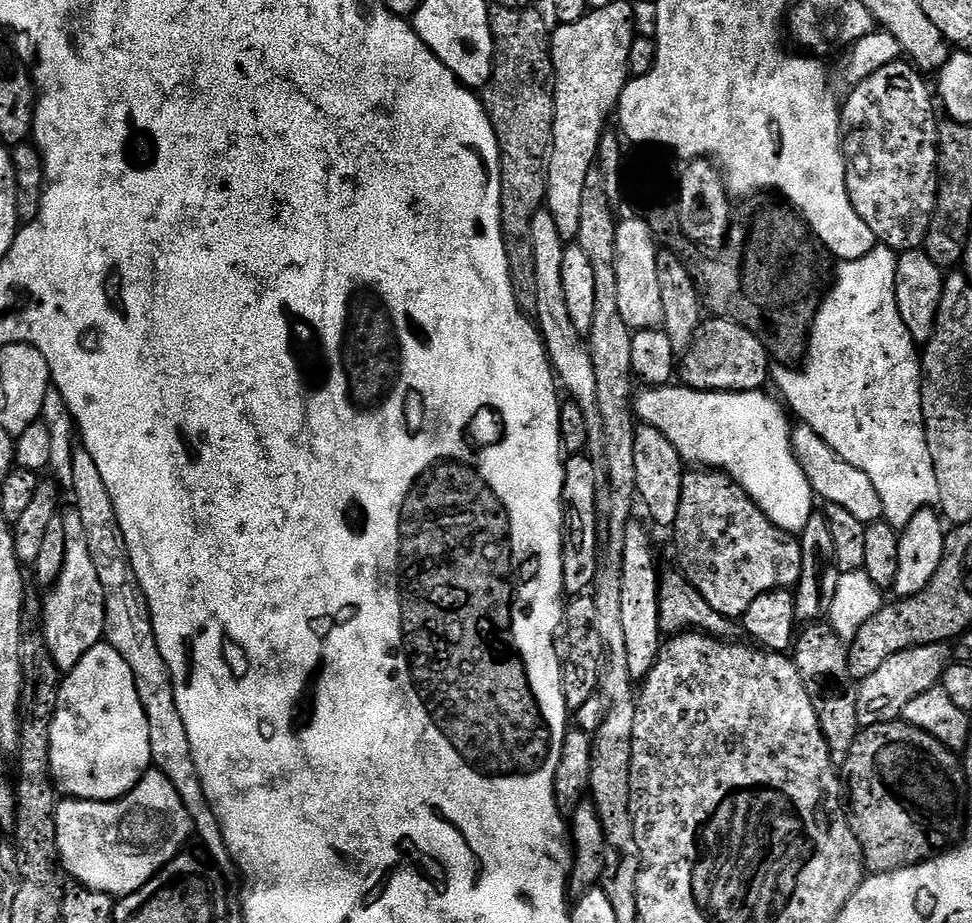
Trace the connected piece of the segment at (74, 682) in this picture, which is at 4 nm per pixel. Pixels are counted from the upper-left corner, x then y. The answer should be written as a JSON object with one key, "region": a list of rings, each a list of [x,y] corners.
{"region":[[[107,642],[95,644],[89,652],[74,666],[72,671],[63,677],[60,685],[60,693],[56,699],[56,713],[54,722],[50,726],[50,766],[52,778],[56,782],[57,789],[65,797],[73,800],[119,800],[152,768],[152,755],[150,754],[150,725],[146,723],[146,710],[142,710],[142,698],[138,698],[138,686],[134,686],[134,670],[122,659],[122,654],[114,650]]]}

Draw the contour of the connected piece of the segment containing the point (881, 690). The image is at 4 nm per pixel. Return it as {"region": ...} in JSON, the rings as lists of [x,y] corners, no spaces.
{"region":[[[947,643],[914,646],[898,654],[890,654],[874,674],[859,681],[855,689],[856,709],[861,729],[872,728],[876,724],[891,724],[899,721],[906,704],[913,702],[920,694],[939,685],[950,663],[950,648]]]}

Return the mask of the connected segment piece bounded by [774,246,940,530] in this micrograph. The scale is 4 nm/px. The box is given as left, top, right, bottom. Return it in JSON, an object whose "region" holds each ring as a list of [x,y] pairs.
{"region":[[[877,246],[870,250],[870,254],[866,254],[857,260],[845,260],[835,269],[834,283],[827,289],[824,301],[821,302],[820,309],[816,311],[816,317],[810,329],[808,351],[802,364],[804,372],[796,372],[800,370],[780,370],[777,376],[775,373],[774,384],[776,380],[777,386],[780,387],[781,393],[779,392],[779,395],[782,397],[783,403],[787,405],[791,415],[799,423],[810,426],[810,430],[814,430],[814,434],[818,434],[818,438],[822,438],[822,442],[826,442],[826,446],[830,446],[830,450],[834,450],[846,462],[850,462],[850,466],[858,466],[858,470],[862,470],[869,476],[870,482],[874,482],[874,490],[878,490],[878,498],[882,498],[883,519],[893,528],[903,530],[910,522],[910,518],[914,518],[914,514],[918,514],[924,508],[939,505],[940,491],[938,490],[938,478],[934,470],[934,462],[930,458],[930,446],[926,438],[926,430],[924,429],[922,382],[920,381],[922,356],[918,351],[916,341],[910,334],[910,330],[906,330],[906,322],[902,322],[902,314],[898,314],[898,298],[896,297],[897,259],[898,254],[893,248]]]}

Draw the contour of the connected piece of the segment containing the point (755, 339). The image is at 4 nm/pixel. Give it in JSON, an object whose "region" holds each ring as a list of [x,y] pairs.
{"region":[[[708,318],[682,354],[678,376],[684,379],[681,380],[683,387],[699,392],[754,392],[763,389],[767,380],[769,383],[768,364],[770,353],[761,337],[729,320]]]}

